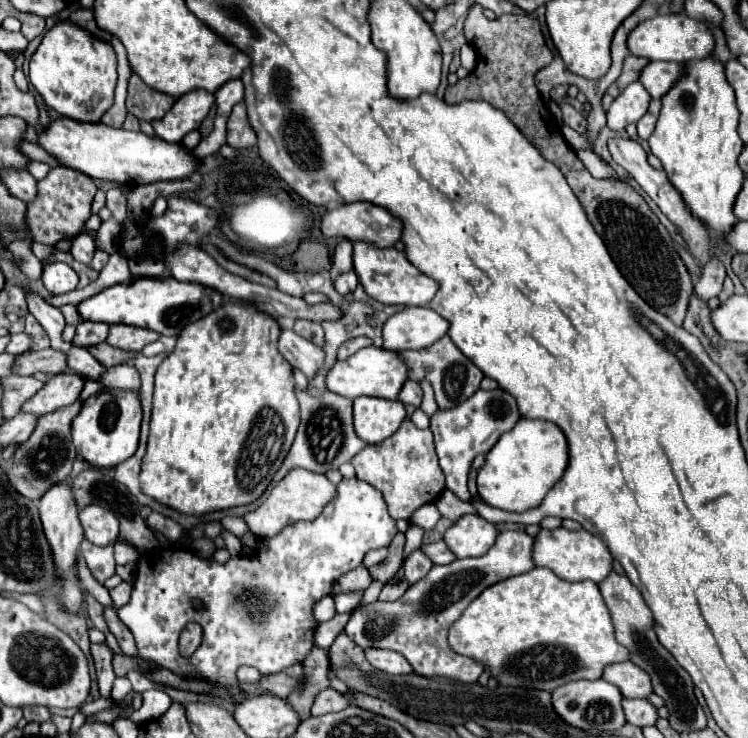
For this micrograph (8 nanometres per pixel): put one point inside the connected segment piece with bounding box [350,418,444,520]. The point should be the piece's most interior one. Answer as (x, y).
(405, 467)

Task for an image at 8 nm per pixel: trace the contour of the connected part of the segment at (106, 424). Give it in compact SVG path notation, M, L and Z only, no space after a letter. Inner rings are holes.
M116 388L104 390L84 400L80 414L72 420L72 440L76 452L96 468L112 468L128 460L138 448L142 408L136 392L122 392Z

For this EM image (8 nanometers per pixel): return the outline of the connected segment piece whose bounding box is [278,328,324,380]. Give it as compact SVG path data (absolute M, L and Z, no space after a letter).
M282 330L282 338L278 348L282 350L282 356L300 372L306 374L308 380L312 380L324 366L324 350L310 344L308 340L300 338L294 330Z

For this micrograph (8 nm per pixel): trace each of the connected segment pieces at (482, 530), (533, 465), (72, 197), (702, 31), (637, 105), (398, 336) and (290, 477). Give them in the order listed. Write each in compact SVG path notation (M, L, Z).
M480 514L462 516L444 534L444 542L458 558L482 556L486 550L494 546L496 538L498 538L496 524L490 524Z
M520 418L518 424L502 434L494 448L486 454L484 466L478 470L478 494L480 498L508 512L524 512L540 506L548 490L562 478L568 464L568 444L562 430L552 422Z
M52 168L44 180L38 182L38 196L28 204L28 226L32 228L34 240L54 246L58 240L74 238L86 226L90 218L92 198L96 194L96 184L90 176L74 170L74 168Z
M658 14L650 20L644 20L628 34L628 50L634 56L648 60L672 60L672 62L690 62L702 60L714 50L712 32L700 22L684 14Z
M640 82L630 84L626 90L620 92L620 96L612 102L610 110L606 112L608 116L608 128L614 132L622 132L628 124L638 122L646 110L648 110L650 94Z
M404 308L402 312L390 316L384 324L384 348L386 350L420 350L428 348L440 340L448 322L438 316L434 310L422 308Z
M294 468L270 490L264 504L260 504L256 510L244 514L242 518L248 524L248 530L252 534L262 536L262 538L264 536L274 536L284 526L288 526L296 520L314 520L322 512L322 508L334 498L334 492L336 492L336 486L324 474Z

